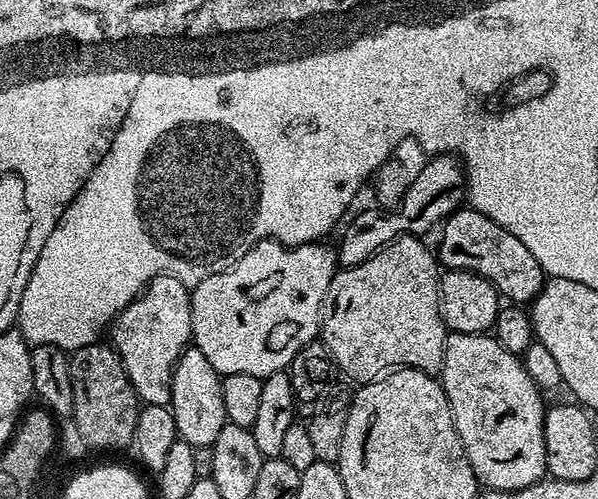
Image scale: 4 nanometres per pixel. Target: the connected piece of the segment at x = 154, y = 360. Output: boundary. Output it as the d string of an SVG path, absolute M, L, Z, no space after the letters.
M165 273L154 277L146 284L145 289L134 298L124 311L120 311L114 318L108 329L108 337L112 342L112 348L118 353L118 358L124 363L124 371L132 383L132 387L138 393L139 402L142 405L169 406L172 395L172 375L174 365L180 359L180 355L191 344L194 332L192 331L192 307L190 306L190 289L172 275Z

